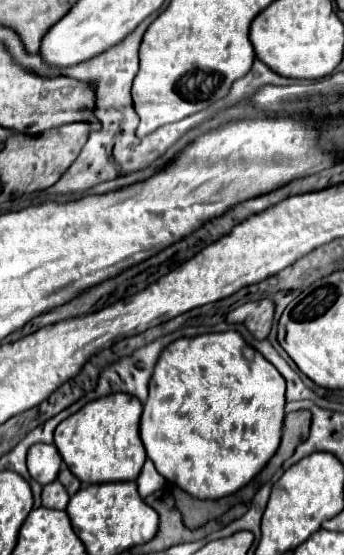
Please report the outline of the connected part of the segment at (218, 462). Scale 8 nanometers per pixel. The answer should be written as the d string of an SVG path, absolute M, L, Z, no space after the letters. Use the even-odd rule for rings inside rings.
M237 331L181 337L163 351L149 383L149 399L141 417L147 457L167 481L197 499L227 497L247 485L267 465L281 441L285 379L261 353L255 353L253 369L243 355L245 347L247 343Z

